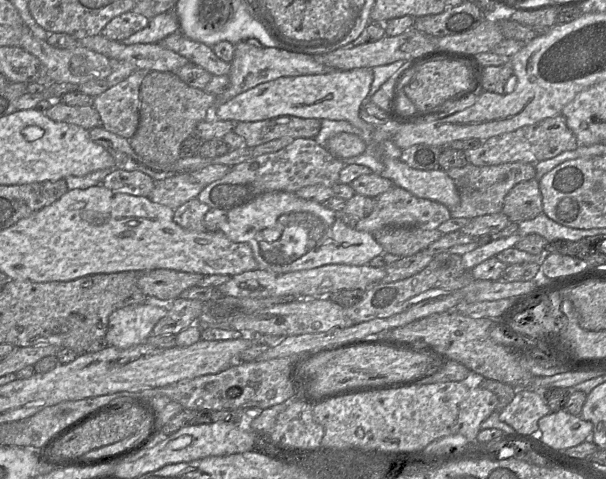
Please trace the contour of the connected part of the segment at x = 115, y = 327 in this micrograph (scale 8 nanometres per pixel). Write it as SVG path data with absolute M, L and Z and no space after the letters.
M148 301L115 310L109 317L108 345L127 349L146 344L155 325L167 315L168 304Z

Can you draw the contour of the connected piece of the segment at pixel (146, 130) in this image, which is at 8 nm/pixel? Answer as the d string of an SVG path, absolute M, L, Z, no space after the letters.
M150 71L140 86L140 122L129 143L144 160L170 166L180 159L180 145L194 134L196 125L213 115L215 104L214 95L187 85L173 72Z

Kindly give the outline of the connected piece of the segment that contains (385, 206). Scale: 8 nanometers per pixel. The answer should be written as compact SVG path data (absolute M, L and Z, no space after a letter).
M393 186L375 199L373 211L365 218L360 219L355 229L374 233L386 226L417 227L426 230L438 229L439 225L451 218L450 210L438 202L419 198L407 190Z

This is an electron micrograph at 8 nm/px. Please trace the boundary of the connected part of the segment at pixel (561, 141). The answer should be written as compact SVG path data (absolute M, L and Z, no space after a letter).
M563 115L546 118L532 125L524 125L515 131L503 133L487 140L473 149L464 151L467 162L476 166L492 166L510 162L536 164L578 148L579 142L569 129Z

